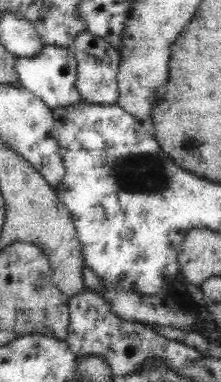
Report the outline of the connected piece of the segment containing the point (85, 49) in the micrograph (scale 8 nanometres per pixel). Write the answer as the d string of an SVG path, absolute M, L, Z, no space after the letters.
M88 30L78 33L68 48L77 59L76 87L82 101L102 105L116 104L119 97L117 84L119 50Z

